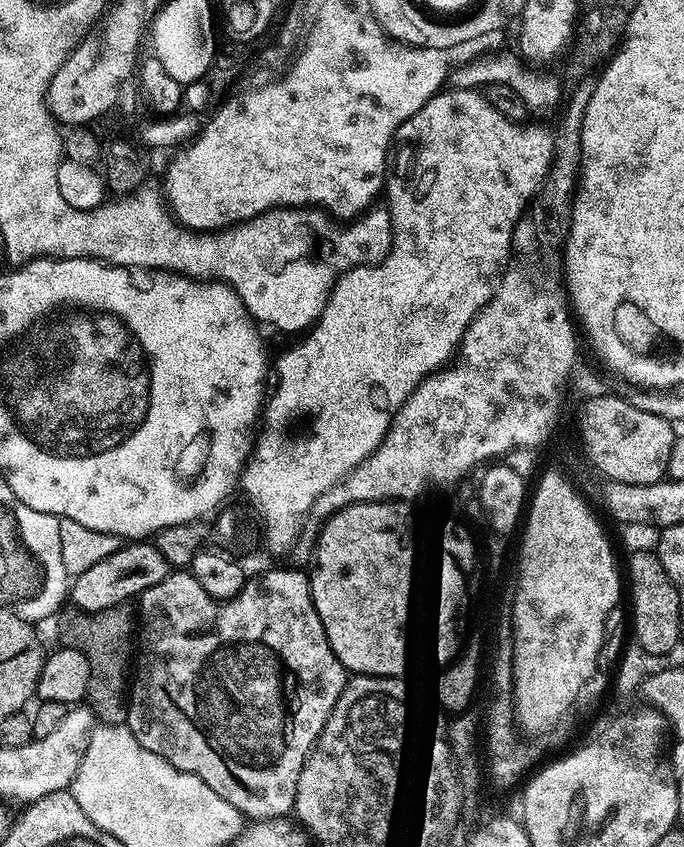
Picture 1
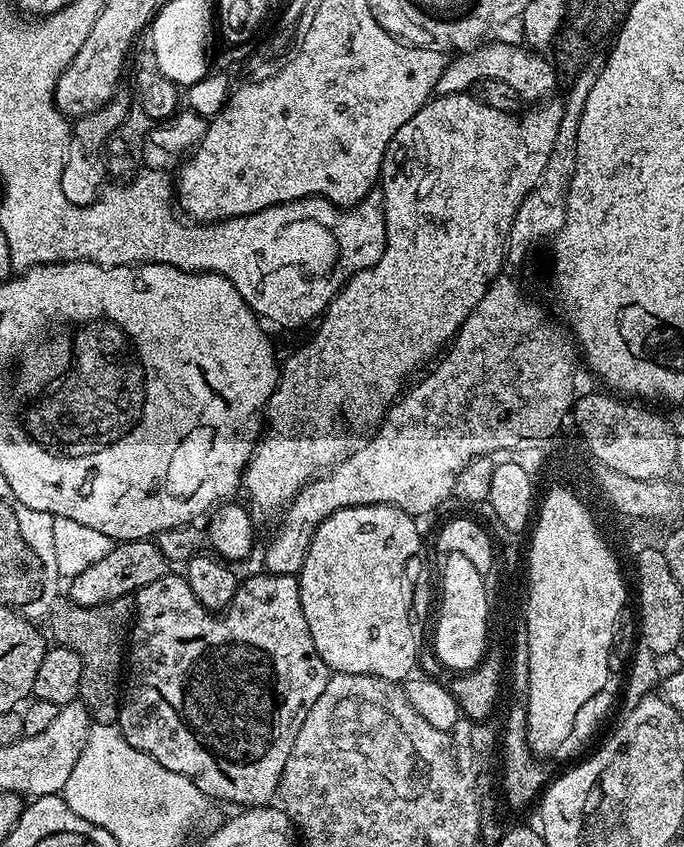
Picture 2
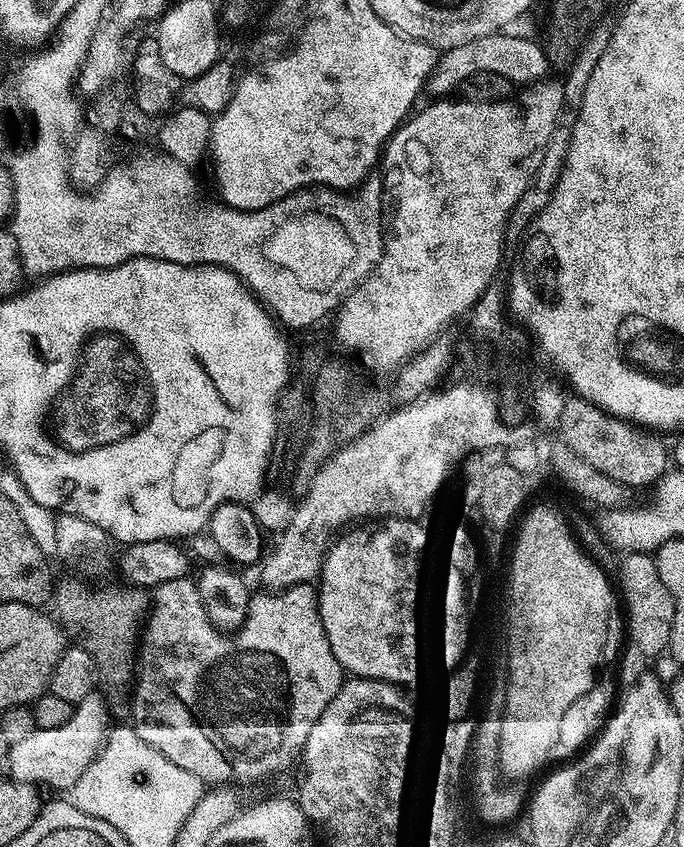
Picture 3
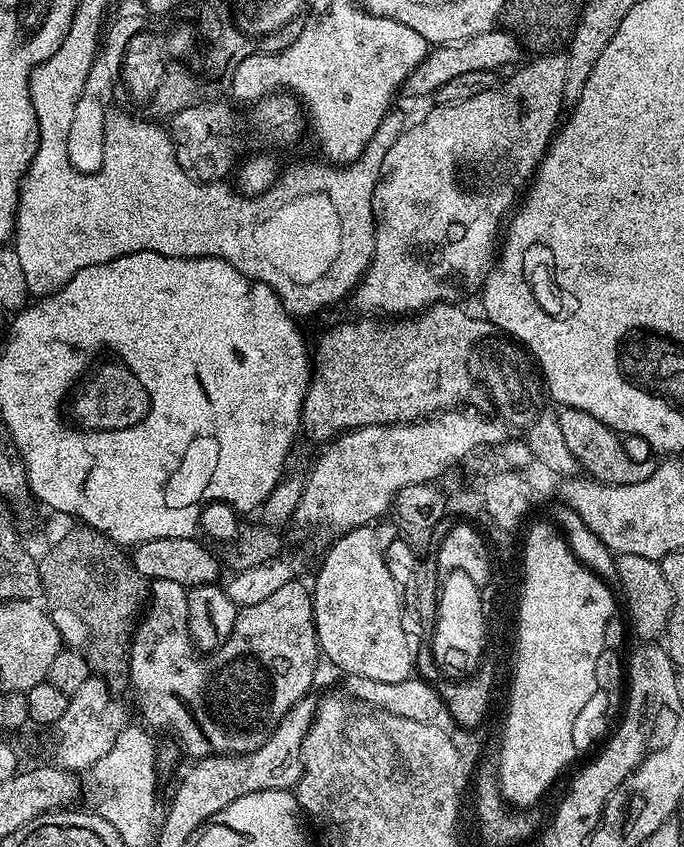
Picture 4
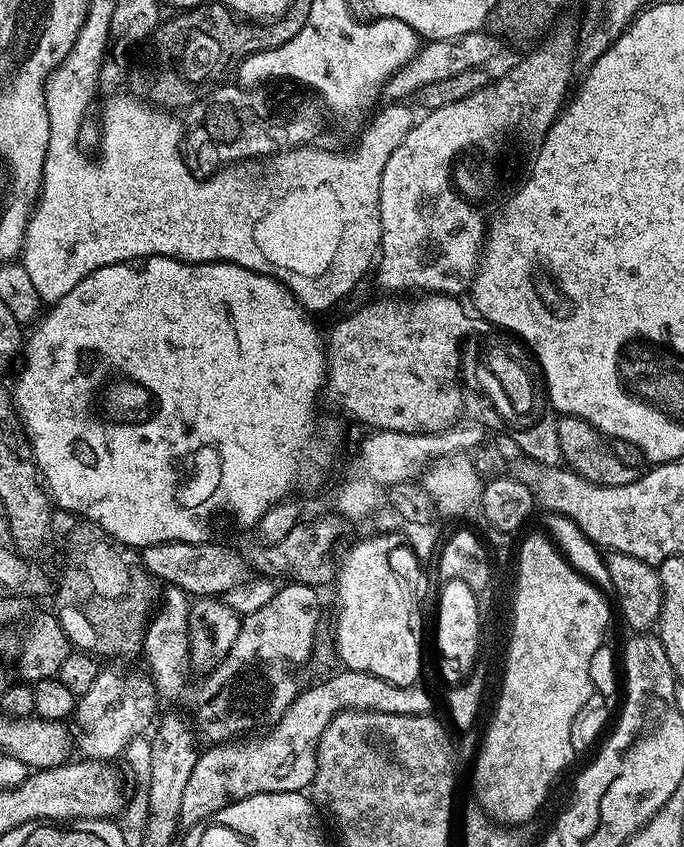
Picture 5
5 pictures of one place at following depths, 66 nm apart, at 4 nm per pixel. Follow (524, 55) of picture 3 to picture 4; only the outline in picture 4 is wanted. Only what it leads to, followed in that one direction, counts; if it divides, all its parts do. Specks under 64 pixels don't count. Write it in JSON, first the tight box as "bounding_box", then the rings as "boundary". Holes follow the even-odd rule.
{"bounding_box":[403,28,523,95],"boundary":[[[495,28],[482,34],[471,36],[470,39],[454,44],[437,45],[433,47],[422,63],[408,76],[407,82],[403,86],[403,93],[406,94],[428,94],[433,95],[437,88],[450,82],[453,78],[458,78],[461,74],[466,74],[469,70],[490,69],[500,70],[512,62],[518,61],[522,56],[523,45],[518,44],[519,39],[511,32]]]}

